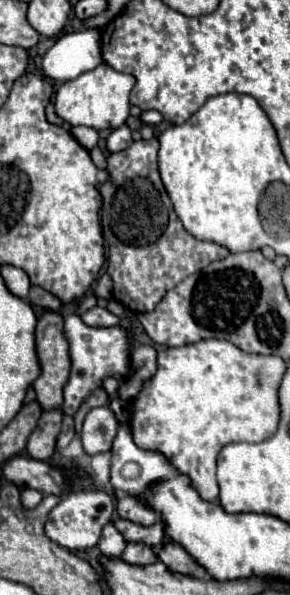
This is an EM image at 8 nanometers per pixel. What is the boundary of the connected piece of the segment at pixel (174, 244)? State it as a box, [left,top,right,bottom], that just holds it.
[100,140,230,312]

